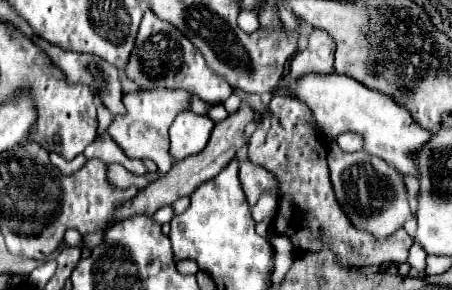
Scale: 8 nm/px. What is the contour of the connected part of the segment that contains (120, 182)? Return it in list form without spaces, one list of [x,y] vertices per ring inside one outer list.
[[[108,165],[106,167],[106,177],[108,177],[108,183],[116,189],[124,189],[124,187],[132,187],[136,185],[138,189],[146,187],[148,183],[156,181],[158,179],[158,173],[148,173],[144,177],[134,177],[130,171],[126,171],[122,165]]]

